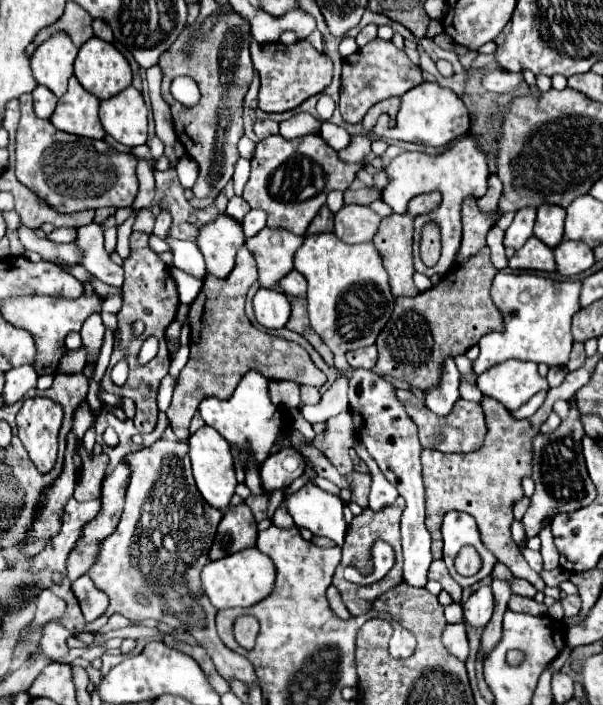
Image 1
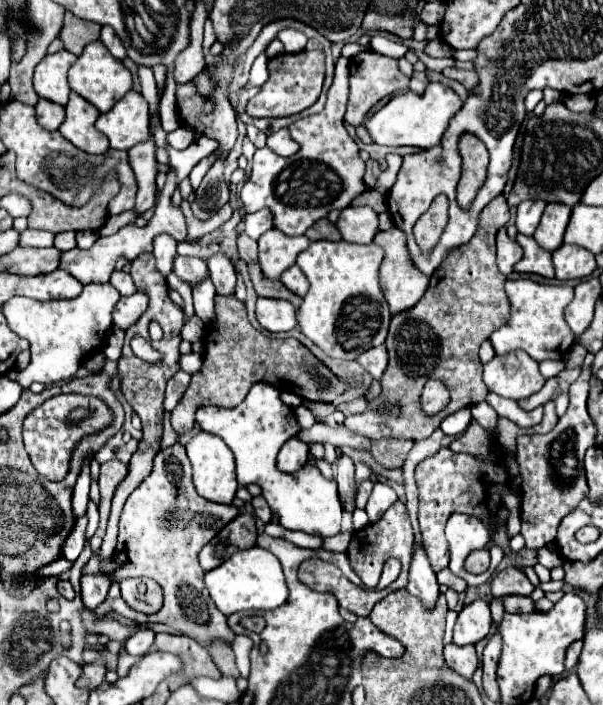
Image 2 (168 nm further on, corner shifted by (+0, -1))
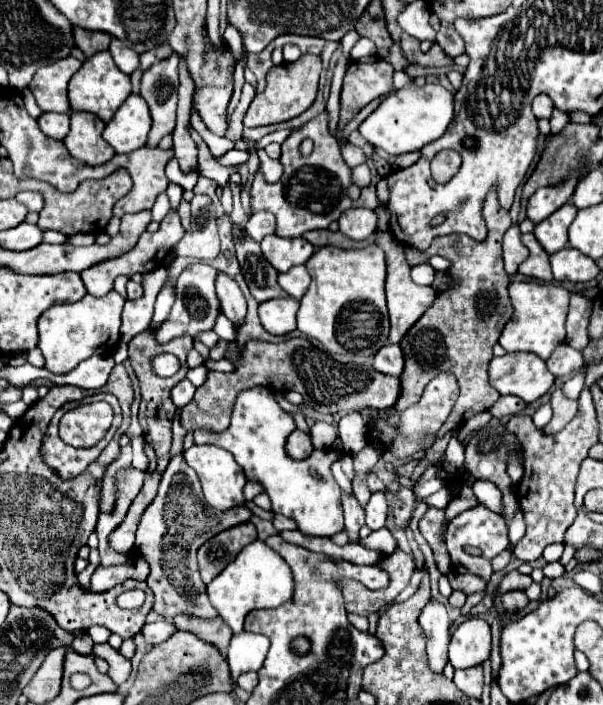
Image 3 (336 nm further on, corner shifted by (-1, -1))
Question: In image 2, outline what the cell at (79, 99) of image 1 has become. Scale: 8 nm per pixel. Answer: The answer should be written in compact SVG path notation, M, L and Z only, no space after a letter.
M71 92L67 104L67 118L61 124L59 132L73 146L77 146L87 154L105 154L109 150L109 142L99 130L95 130L97 118L99 118L99 110L79 94Z

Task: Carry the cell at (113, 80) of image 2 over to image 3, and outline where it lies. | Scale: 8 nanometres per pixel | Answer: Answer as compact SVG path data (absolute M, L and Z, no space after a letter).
M108 50L98 52L94 56L90 56L80 70L72 76L70 84L68 84L68 100L70 100L70 108L72 110L84 110L84 112L92 112L98 118L102 118L104 122L108 122L114 112L120 108L120 104L130 96L132 92L132 84L130 84L130 76L122 74L122 70L118 70L118 66L114 66L114 60L110 56Z

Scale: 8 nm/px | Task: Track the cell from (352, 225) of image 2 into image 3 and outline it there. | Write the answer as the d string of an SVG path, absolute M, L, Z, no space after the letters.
M350 208L340 216L340 232L352 240L366 240L376 232L376 214L368 208Z

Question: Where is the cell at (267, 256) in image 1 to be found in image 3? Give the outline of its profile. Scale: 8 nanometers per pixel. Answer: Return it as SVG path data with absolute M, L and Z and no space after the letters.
M270 234L262 240L262 254L278 272L286 272L292 266L304 264L312 252L314 246L304 238L282 238Z

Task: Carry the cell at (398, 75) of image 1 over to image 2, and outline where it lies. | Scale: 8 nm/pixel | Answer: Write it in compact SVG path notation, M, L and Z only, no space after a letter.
M365 50L349 60L349 102L345 112L347 124L361 124L365 120L365 114L385 96L395 92L409 90L409 78L399 70L397 60L381 56L373 50Z

